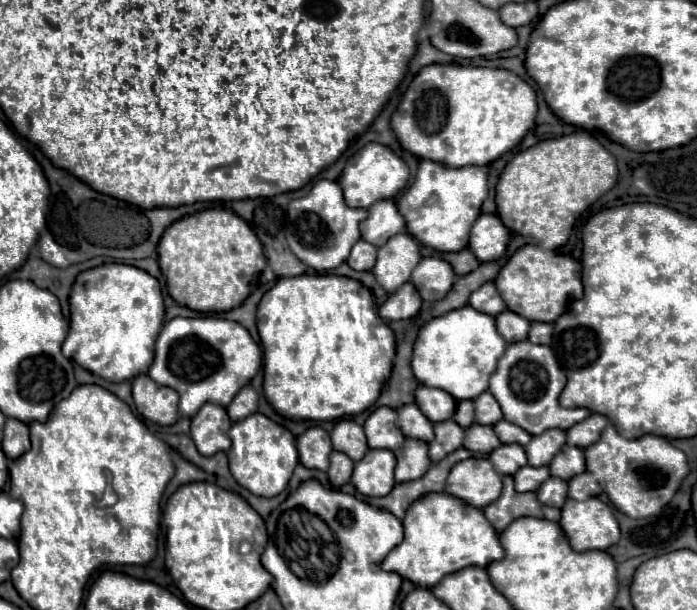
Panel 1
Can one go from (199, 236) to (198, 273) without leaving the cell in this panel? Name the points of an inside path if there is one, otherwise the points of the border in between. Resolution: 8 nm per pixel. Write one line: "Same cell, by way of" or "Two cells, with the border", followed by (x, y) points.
Same cell, by way of (207, 255)

